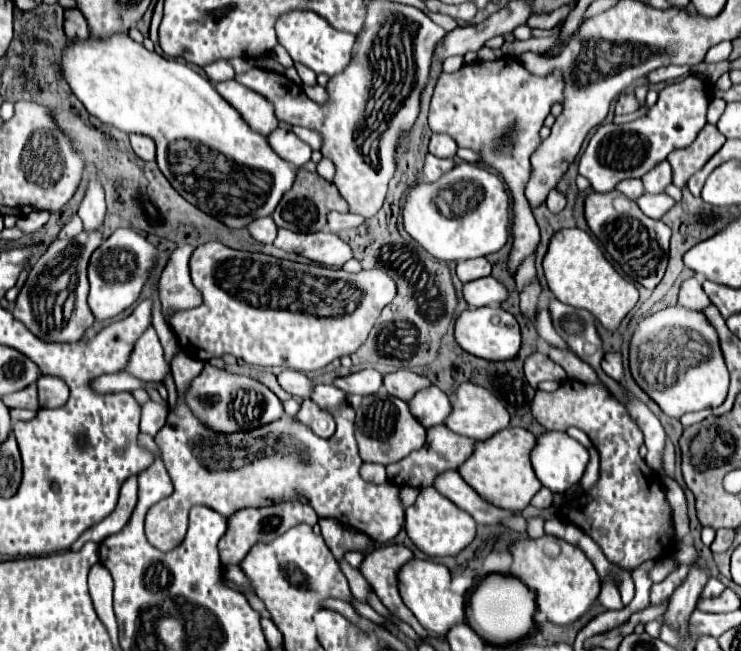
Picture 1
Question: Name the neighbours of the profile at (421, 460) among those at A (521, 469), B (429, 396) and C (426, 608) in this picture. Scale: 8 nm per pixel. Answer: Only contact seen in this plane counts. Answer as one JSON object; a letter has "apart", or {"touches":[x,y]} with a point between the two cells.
{"A":{"touches":[469,456]},"B":{"touches":[436,424]},"C":"apart"}

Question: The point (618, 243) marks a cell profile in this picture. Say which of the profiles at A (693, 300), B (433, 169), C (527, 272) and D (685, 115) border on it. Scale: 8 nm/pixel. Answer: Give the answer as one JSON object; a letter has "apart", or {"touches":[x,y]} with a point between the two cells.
{"A":"apart","B":"apart","C":"apart","D":{"touches":[604,192]}}

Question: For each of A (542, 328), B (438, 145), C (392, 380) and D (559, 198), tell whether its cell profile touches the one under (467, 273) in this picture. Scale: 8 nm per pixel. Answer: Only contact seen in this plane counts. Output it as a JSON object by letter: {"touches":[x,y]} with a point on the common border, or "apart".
{"A":"apart","B":"apart","C":"apart","D":"apart"}

